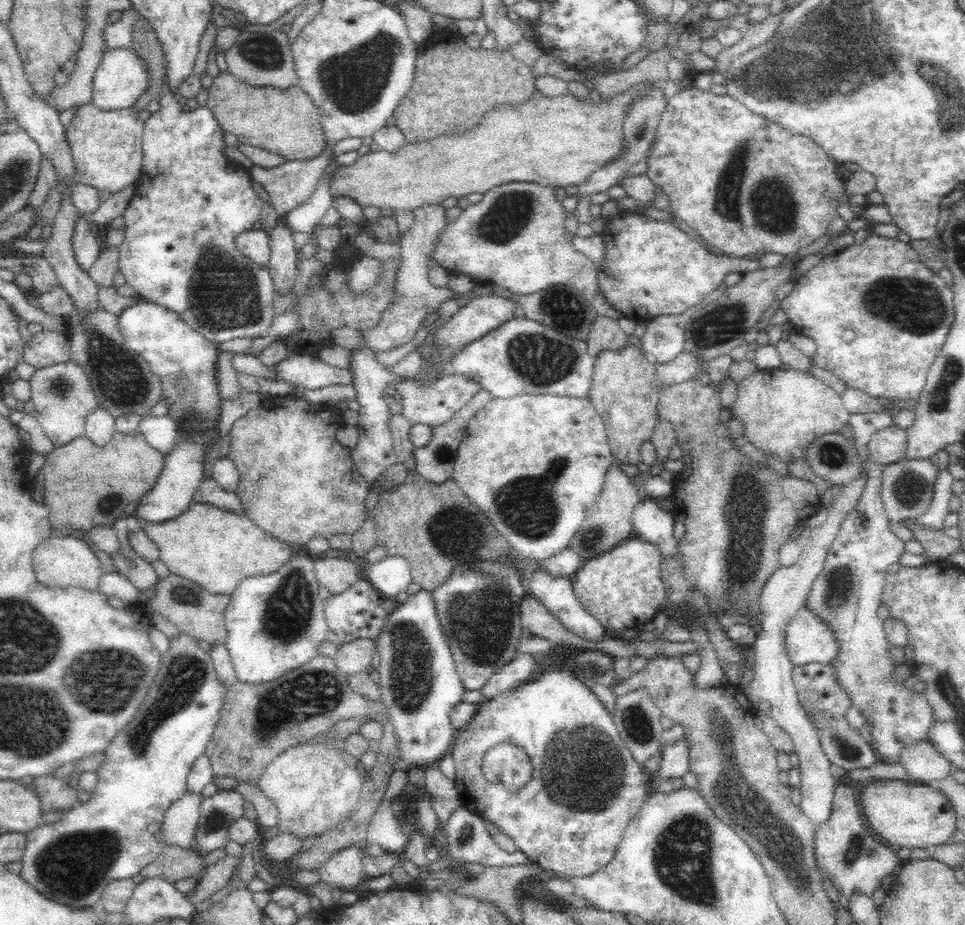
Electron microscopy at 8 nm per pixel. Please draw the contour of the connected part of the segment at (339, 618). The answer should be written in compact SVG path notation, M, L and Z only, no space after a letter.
M358 579L348 590L330 596L324 604L327 628L336 633L338 644L346 644L354 640L375 640L387 622L388 613L382 607L385 597L374 588L367 579Z

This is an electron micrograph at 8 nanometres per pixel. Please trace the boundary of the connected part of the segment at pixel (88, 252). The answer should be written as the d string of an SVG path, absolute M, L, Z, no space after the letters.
M84 213L77 217L74 227L74 236L72 236L72 249L74 249L74 257L76 263L80 265L80 269L88 272L97 256L101 253L101 243L98 242L96 234L92 232L96 226L90 221L86 221Z

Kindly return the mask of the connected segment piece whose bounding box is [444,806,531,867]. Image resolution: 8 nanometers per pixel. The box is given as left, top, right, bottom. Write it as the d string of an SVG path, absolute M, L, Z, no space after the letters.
M458 806L456 810L453 810L444 831L446 831L446 834L444 834L446 838L444 839L448 841L448 855L454 857L456 861L460 861L460 864L470 862L470 864L476 863L487 867L509 867L531 863L526 855L508 853L500 849L486 830L482 816L462 806Z

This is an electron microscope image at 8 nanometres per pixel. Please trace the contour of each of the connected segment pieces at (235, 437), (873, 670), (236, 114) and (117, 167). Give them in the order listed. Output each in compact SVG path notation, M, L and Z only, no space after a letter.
M294 392L286 396L265 396L261 405L246 412L229 432L229 459L237 466L240 482L237 488L242 510L253 524L274 538L304 546L312 538L326 540L340 534L356 535L369 518L366 498L369 482L356 470L351 450L336 438L336 430L345 426L342 418L332 415L329 406L310 402Z
M888 411L850 414L852 440L864 473L868 475L867 486L858 507L840 526L836 540L828 550L823 572L812 582L805 603L823 618L834 630L840 641L840 652L830 665L836 669L836 679L850 693L852 706L860 710L864 722L872 726L872 747L878 753L878 760L899 762L900 749L916 741L927 740L932 722L932 707L923 693L911 689L911 684L897 684L892 673L897 666L889 653L890 644L884 635L884 621L876 615L880 605L888 566L898 563L905 552L904 541L897 538L886 519L886 510L880 499L884 464L869 460L866 448L870 437L881 428L892 425Z
M228 72L214 78L207 105L224 132L237 136L244 145L270 150L289 160L308 161L321 156L327 148L318 109L300 86L286 91L274 87L252 87Z
M83 104L66 126L66 137L71 147L78 183L92 185L116 194L125 186L137 182L142 175L144 154L142 151L143 126L132 107L122 110L102 110L94 104Z

